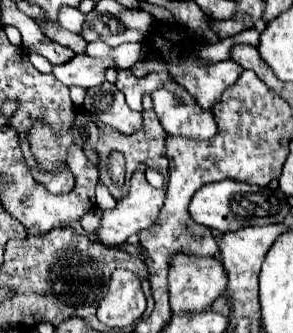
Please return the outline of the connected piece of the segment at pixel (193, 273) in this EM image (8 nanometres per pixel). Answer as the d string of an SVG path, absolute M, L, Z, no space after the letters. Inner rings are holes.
M171 256L171 272L169 272L169 294L171 294L171 310L177 312L203 312L207 310L217 296L225 292L227 276L223 264L217 258L205 256Z

